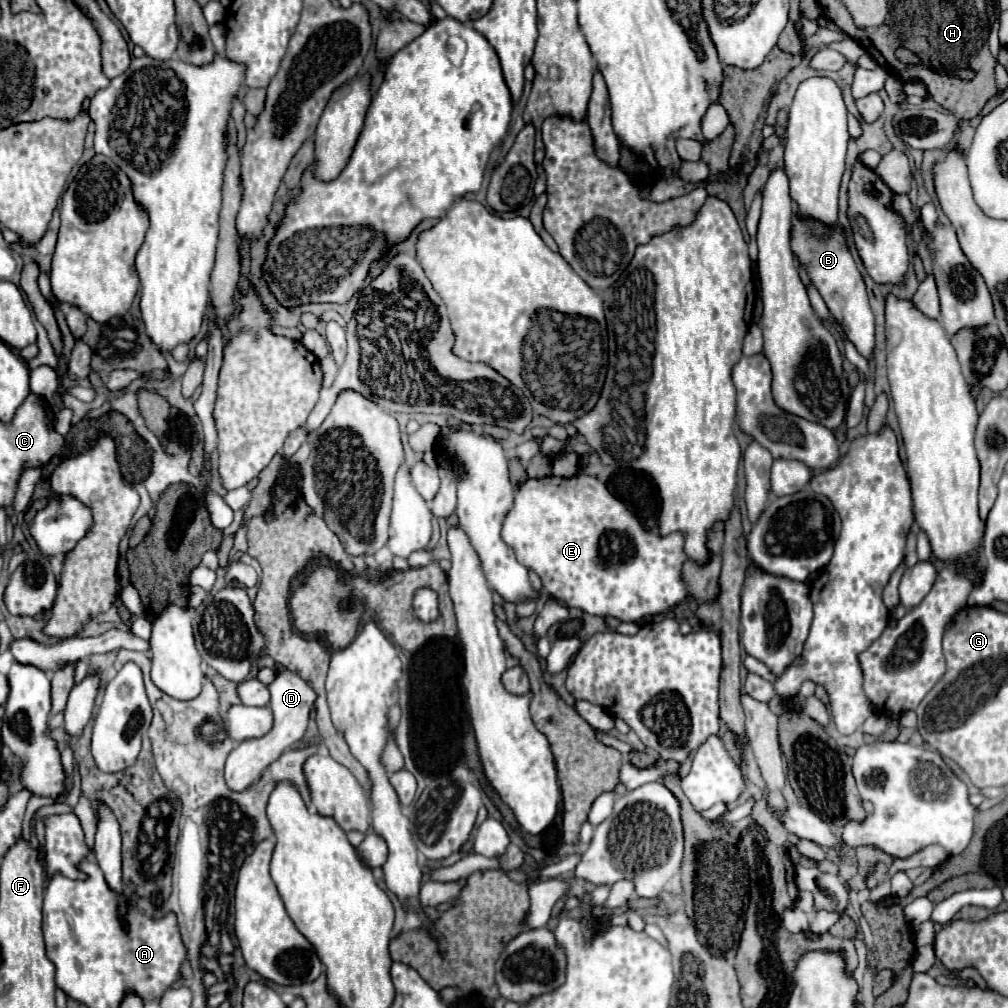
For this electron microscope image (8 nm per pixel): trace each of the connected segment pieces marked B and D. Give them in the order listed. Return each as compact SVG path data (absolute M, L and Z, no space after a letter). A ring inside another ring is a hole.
M797 214L793 216L793 234L791 234L791 248L797 258L807 266L813 286L823 296L829 312L833 318L843 326L847 340L857 348L861 356L871 360L875 348L875 322L873 312L869 308L865 282L855 266L855 260L845 246L845 234L839 226L827 228L815 220L801 220Z
M281 668L277 672L275 680L267 688L269 688L269 694L271 694L269 708L273 712L273 726L271 726L271 730L267 734L263 734L261 738L243 740L237 748L233 748L233 752L229 754L227 764L225 764L225 780L227 780L229 788L237 790L237 792L249 788L255 780L259 780L263 770L273 760L277 760L281 756L281 752L285 752L287 748L291 748L299 740L303 740L303 734L307 730L307 724L309 724L309 714L315 708L317 692L295 670Z

